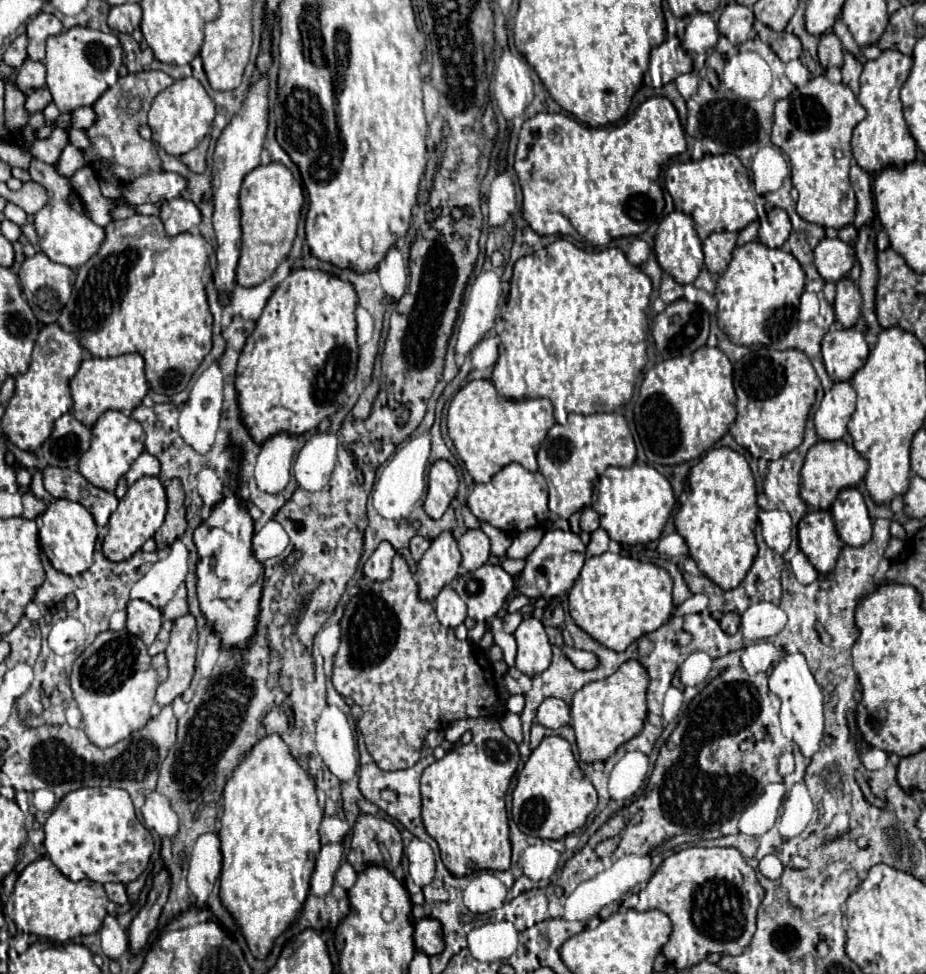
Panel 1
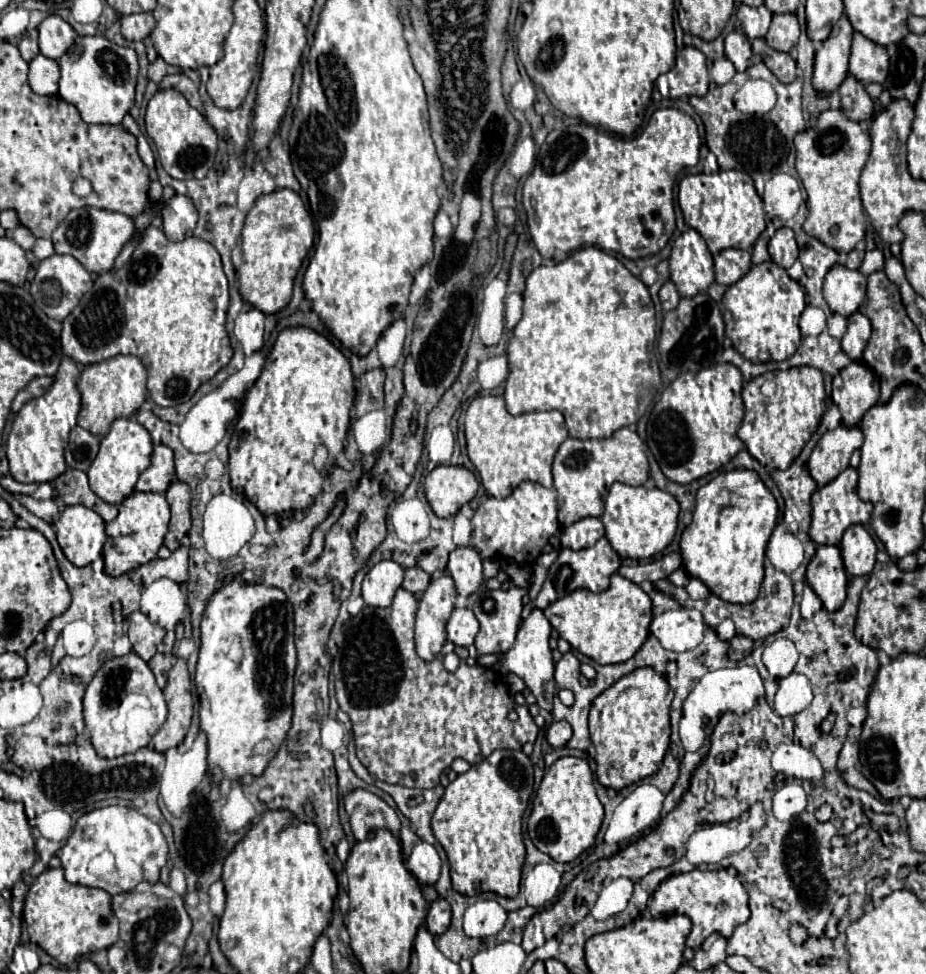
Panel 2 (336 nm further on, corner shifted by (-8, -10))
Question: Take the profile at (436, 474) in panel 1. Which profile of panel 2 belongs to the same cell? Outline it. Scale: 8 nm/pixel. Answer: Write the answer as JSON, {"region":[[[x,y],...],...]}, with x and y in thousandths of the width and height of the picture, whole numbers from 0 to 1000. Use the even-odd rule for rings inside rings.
{"region":[[[472,478],[459,491],[459,509],[474,532],[485,532],[504,517],[517,501],[513,487],[500,478]]]}

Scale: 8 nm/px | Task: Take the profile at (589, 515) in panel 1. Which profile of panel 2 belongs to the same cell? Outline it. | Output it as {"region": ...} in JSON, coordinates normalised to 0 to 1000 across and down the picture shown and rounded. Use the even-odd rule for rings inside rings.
{"region":[[[630,532],[606,546],[606,559],[617,565],[630,565],[640,561],[647,552],[653,550],[649,532]]]}

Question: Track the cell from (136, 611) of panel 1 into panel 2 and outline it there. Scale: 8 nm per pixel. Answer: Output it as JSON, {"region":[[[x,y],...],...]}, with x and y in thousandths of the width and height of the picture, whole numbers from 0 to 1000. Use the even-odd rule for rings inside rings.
{"region":[[[150,626],[144,628],[139,634],[139,657],[144,663],[144,669],[150,671],[157,680],[165,676],[165,671],[170,669],[170,663],[174,661],[178,647],[170,641],[165,641],[157,630],[152,630]]]}

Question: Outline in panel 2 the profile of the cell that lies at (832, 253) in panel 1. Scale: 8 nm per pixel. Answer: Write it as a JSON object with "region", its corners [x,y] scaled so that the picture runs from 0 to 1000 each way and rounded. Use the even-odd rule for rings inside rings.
{"region":[[[900,273],[889,290],[889,304],[902,322],[917,326],[934,308],[936,285],[928,277]]]}

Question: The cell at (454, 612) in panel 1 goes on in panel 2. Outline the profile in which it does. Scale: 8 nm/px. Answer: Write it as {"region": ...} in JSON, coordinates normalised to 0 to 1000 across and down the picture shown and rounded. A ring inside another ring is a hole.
{"region":[[[491,624],[483,639],[483,655],[491,663],[509,663],[517,649],[517,639],[506,624]]]}

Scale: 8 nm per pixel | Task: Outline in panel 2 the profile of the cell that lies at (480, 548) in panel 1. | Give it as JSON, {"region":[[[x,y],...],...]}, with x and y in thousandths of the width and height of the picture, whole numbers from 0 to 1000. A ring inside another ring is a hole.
{"region":[[[502,561],[502,563],[491,563],[485,569],[483,577],[483,589],[491,598],[491,606],[496,612],[504,614],[511,610],[519,598],[522,598],[522,581],[519,581],[519,571],[515,565]]]}

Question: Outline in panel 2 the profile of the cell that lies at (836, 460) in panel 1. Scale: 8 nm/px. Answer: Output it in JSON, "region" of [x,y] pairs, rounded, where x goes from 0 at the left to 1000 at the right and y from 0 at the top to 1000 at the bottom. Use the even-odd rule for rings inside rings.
{"region":[[[919,478],[913,485],[908,485],[900,495],[895,495],[889,501],[884,501],[882,507],[878,507],[878,515],[876,517],[878,517],[878,534],[876,534],[874,550],[884,561],[889,561],[889,559],[906,561],[910,546],[917,540],[936,538],[938,532],[941,532],[941,524],[943,524],[941,515],[932,515],[925,509],[925,483],[919,480]]]}

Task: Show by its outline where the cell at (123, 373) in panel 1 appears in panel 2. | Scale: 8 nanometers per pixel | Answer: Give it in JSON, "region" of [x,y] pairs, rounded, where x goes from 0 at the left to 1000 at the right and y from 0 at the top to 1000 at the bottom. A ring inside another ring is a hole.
{"region":[[[122,366],[118,370],[96,374],[87,388],[85,388],[85,402],[87,402],[87,421],[83,427],[83,435],[98,446],[111,450],[118,444],[118,437],[126,429],[144,427],[150,417],[159,409],[159,380],[148,366]]]}

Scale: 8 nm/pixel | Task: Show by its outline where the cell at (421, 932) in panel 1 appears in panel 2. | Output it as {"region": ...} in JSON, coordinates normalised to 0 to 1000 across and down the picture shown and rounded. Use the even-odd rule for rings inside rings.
{"region":[[[472,922],[470,926],[465,926],[465,930],[461,934],[459,951],[465,959],[474,961],[485,953],[485,949],[487,949],[487,930],[481,922]]]}

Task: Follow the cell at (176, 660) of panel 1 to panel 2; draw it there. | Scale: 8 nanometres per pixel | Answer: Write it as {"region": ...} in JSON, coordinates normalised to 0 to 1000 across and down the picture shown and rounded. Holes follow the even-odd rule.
{"region":[[[193,676],[183,690],[180,704],[176,708],[183,735],[176,743],[176,747],[165,756],[165,768],[170,772],[180,772],[183,768],[189,768],[198,762],[206,735],[208,735],[208,717],[206,717],[206,698],[202,690],[202,680]]]}

